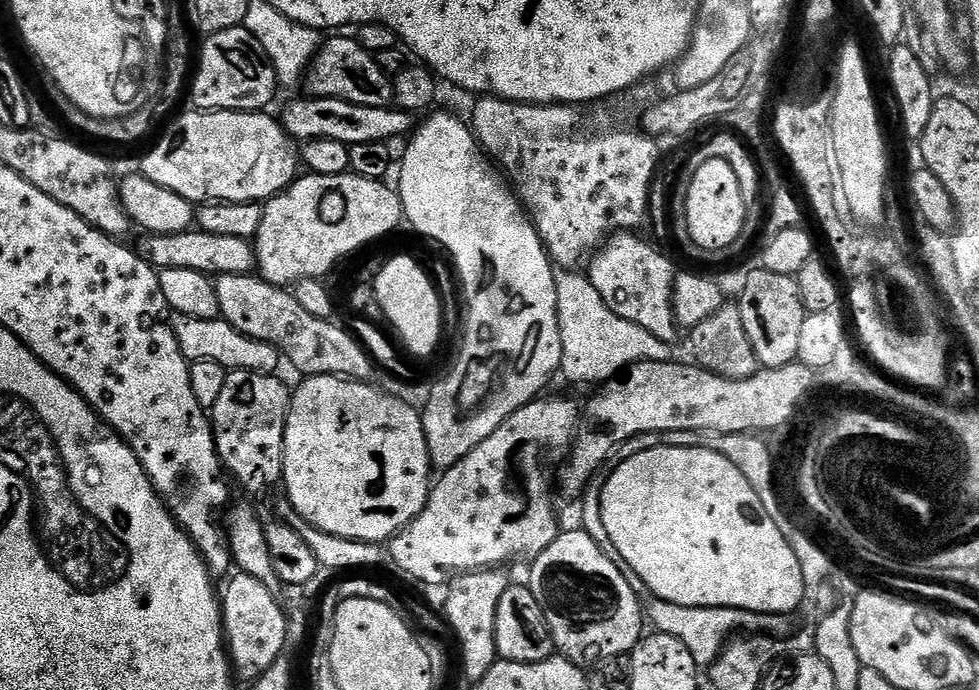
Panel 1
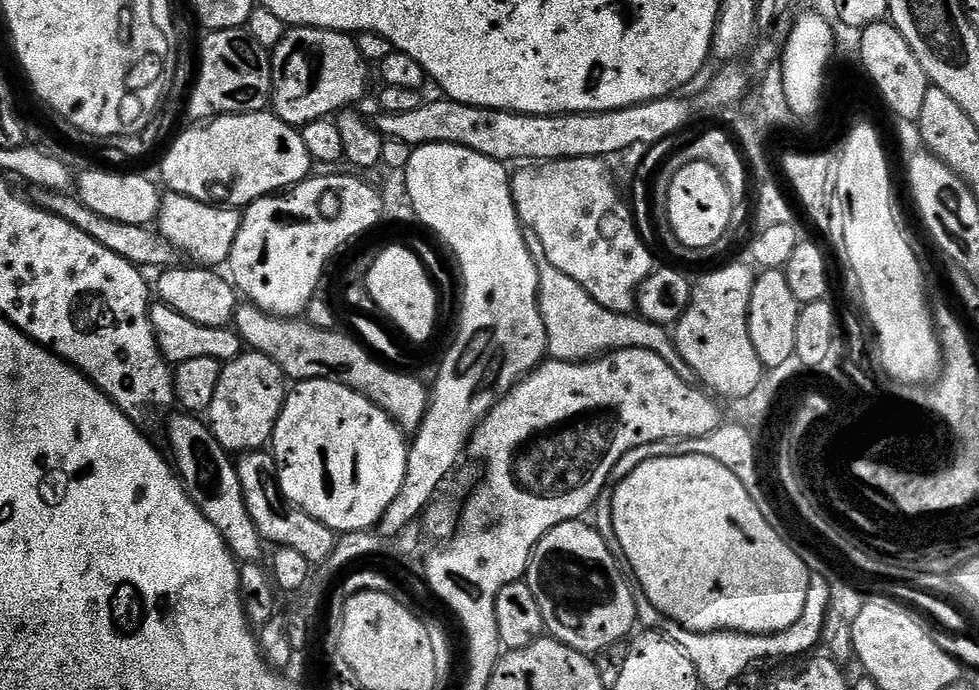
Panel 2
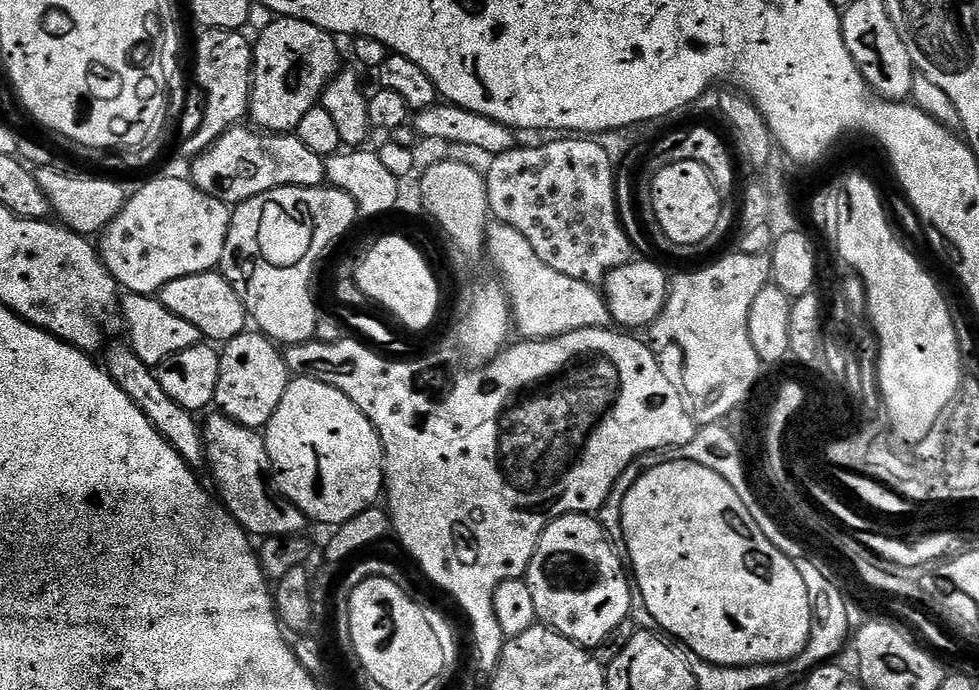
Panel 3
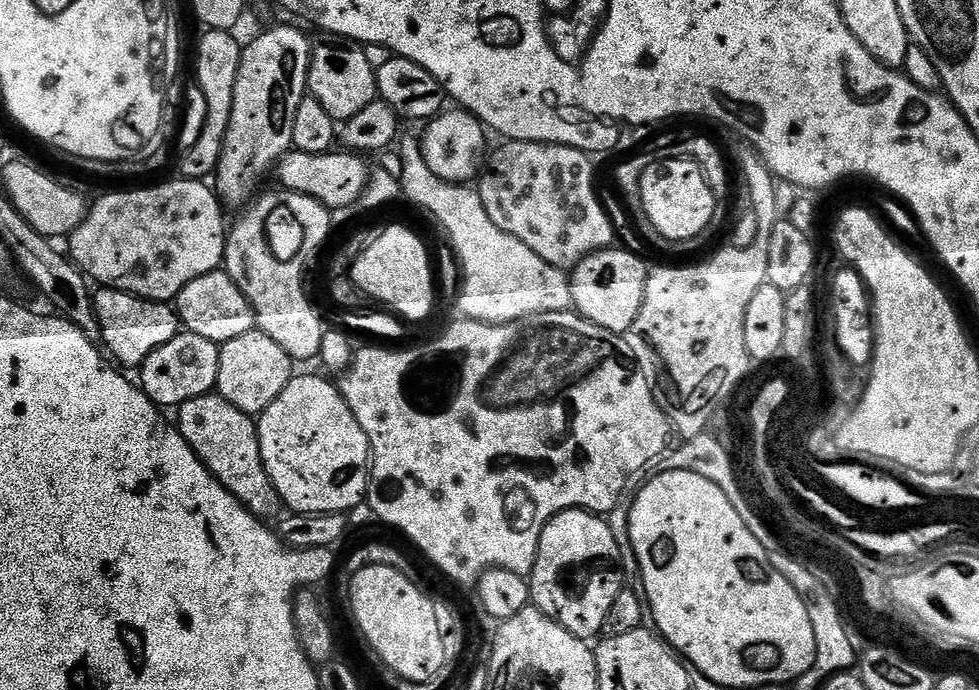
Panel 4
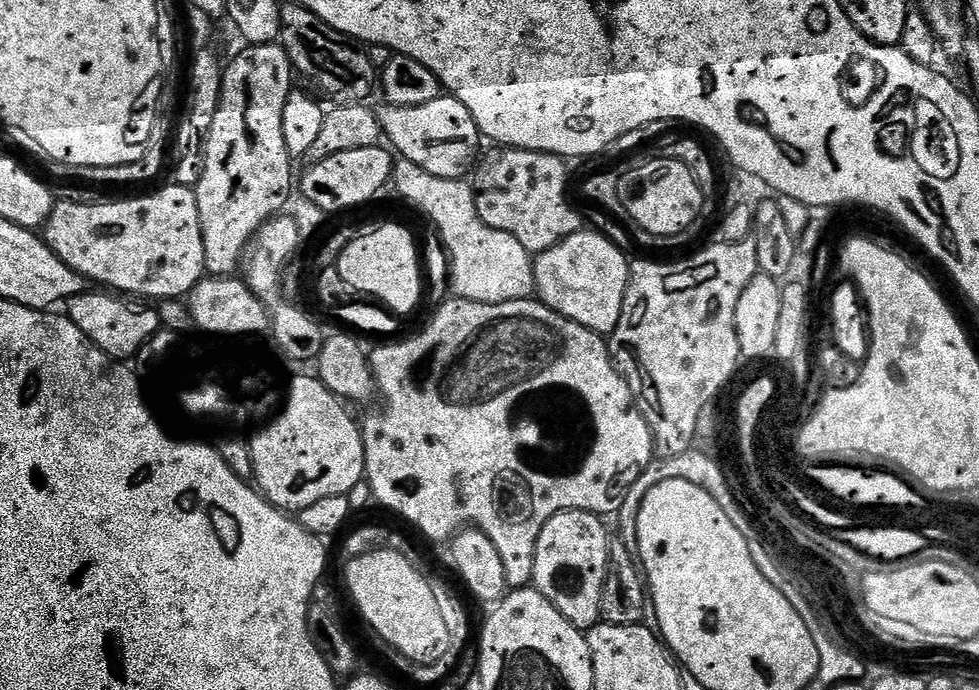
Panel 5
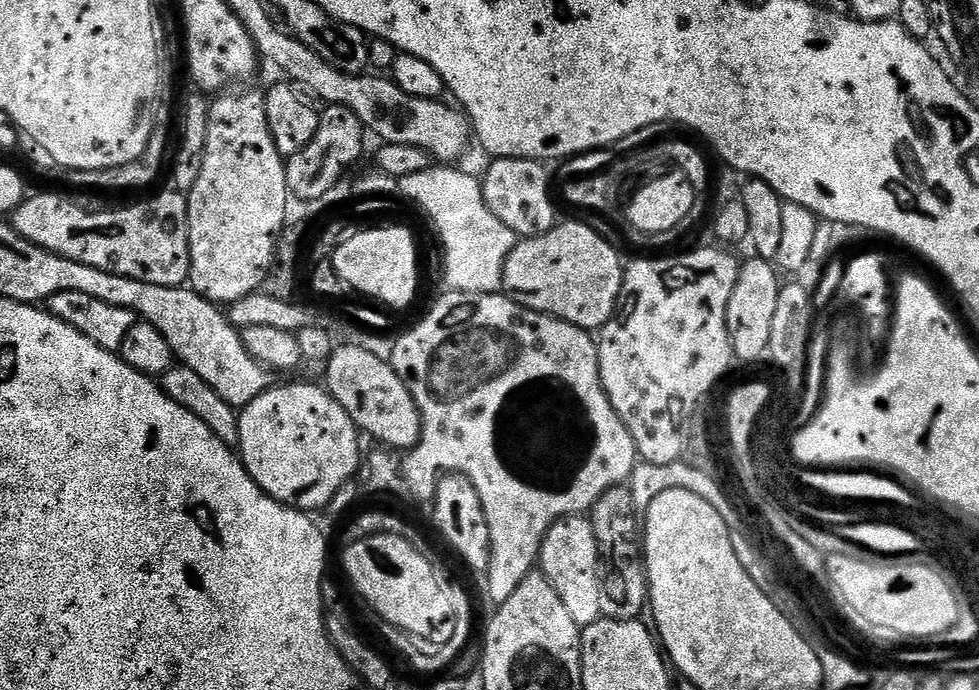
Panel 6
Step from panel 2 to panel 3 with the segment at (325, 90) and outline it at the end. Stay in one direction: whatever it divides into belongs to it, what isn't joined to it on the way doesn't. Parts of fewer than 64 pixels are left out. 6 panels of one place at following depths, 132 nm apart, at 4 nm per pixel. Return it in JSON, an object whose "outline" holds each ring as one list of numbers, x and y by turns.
{"outline":[[289,16,273,21,254,40,250,120,257,129,292,134,305,114,321,103,324,89,341,71,340,48,333,33,310,22]]}

